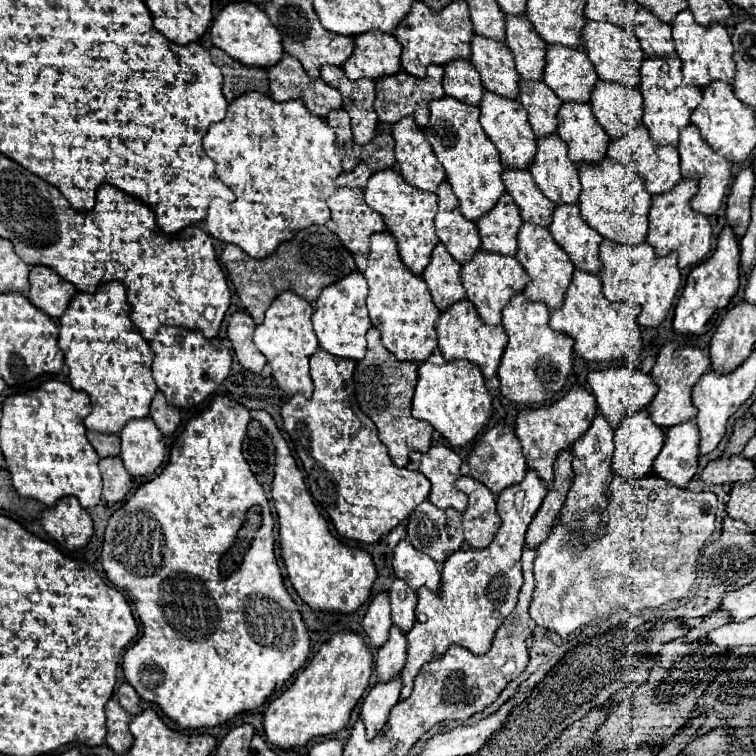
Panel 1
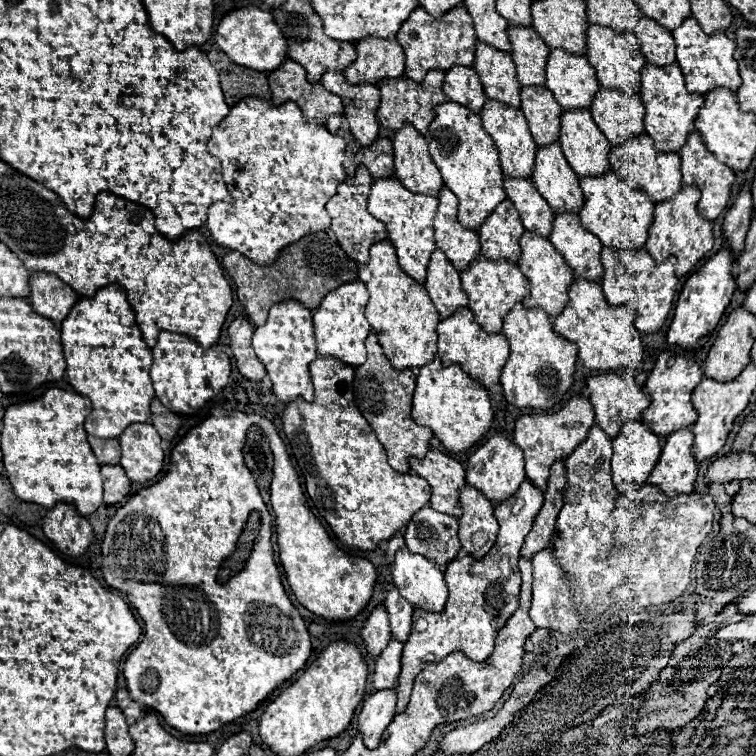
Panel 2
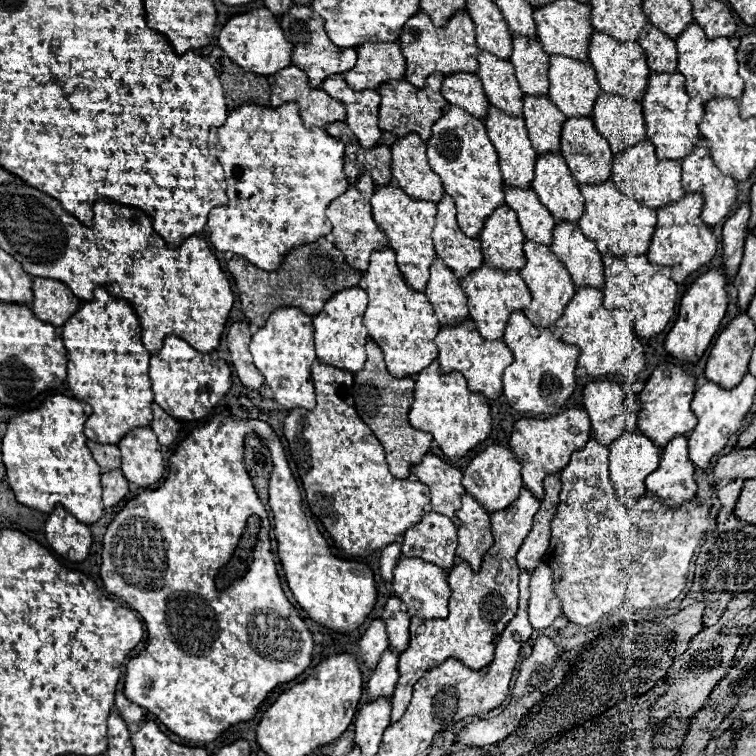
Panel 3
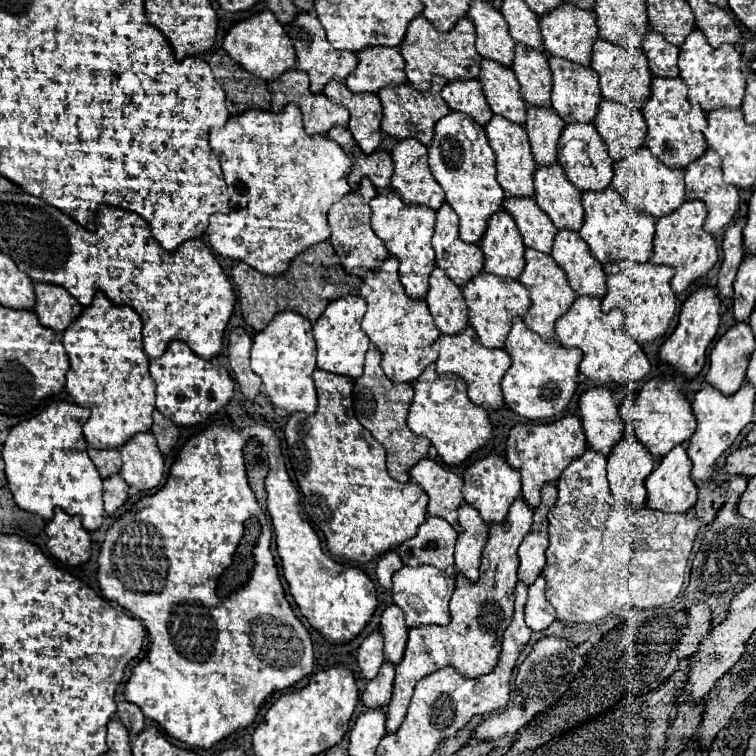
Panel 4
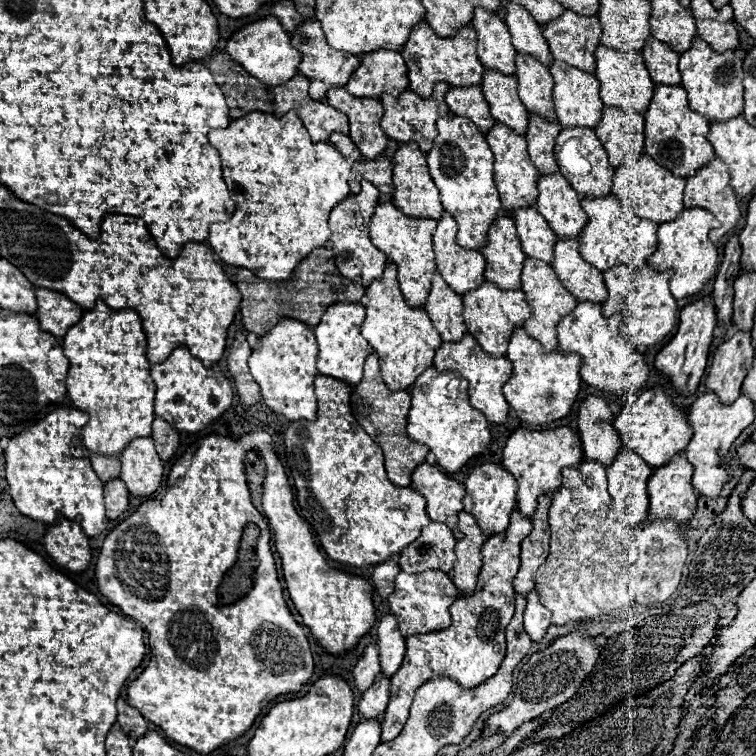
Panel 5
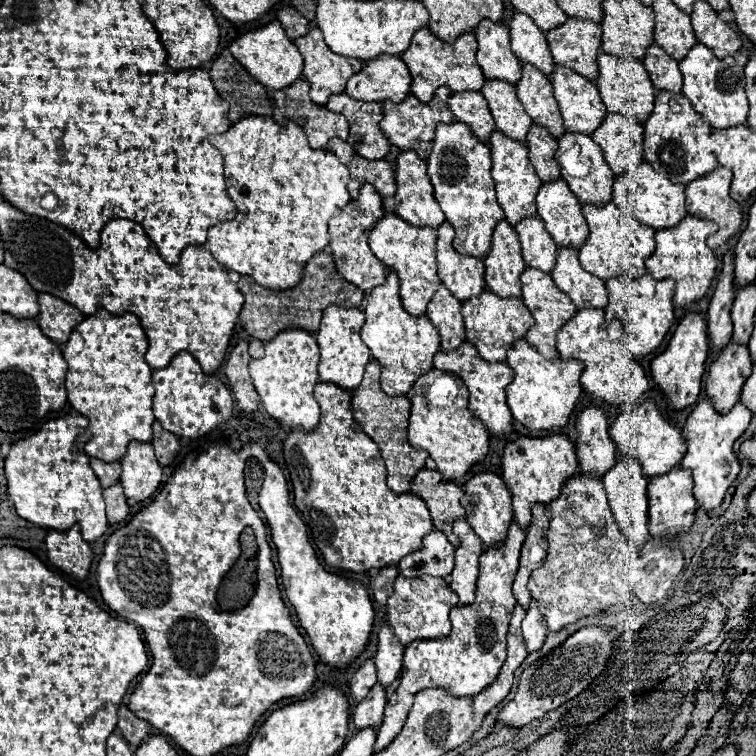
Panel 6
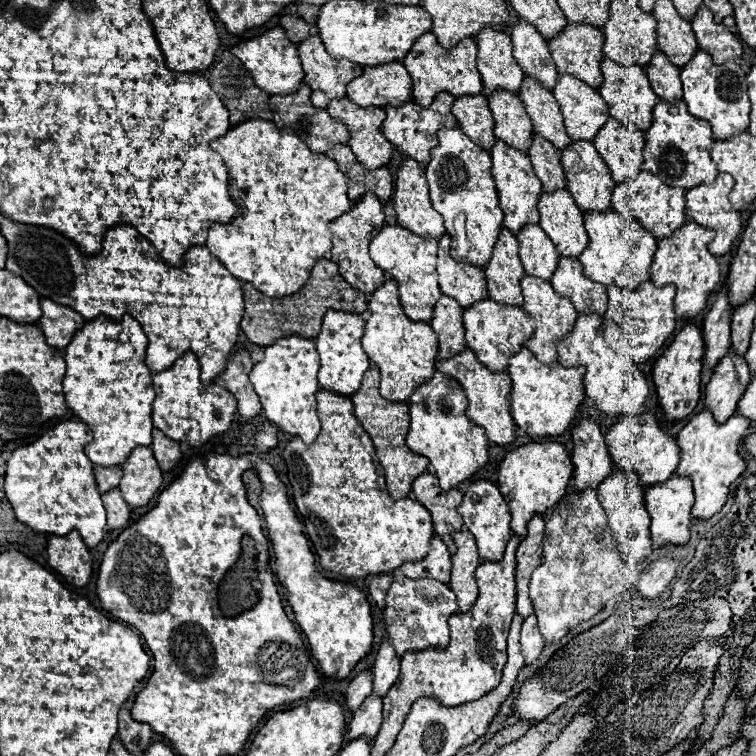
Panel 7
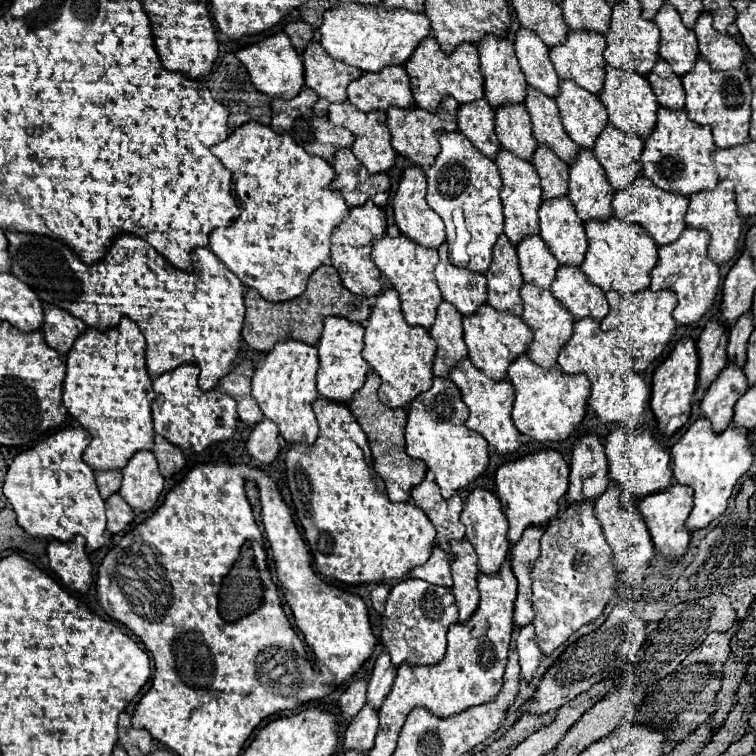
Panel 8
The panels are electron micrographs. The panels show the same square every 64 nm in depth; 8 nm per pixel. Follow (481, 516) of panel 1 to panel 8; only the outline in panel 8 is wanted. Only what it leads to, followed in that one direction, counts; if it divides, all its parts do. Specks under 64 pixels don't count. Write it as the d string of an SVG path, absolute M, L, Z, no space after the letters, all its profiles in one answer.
M466 540L452 542L450 548L452 548L452 554L454 554L454 562L452 562L452 578L454 578L452 594L454 594L458 610L460 610L458 622L468 622L470 614L474 614L476 608L478 608L476 552L474 552L472 544L466 542Z

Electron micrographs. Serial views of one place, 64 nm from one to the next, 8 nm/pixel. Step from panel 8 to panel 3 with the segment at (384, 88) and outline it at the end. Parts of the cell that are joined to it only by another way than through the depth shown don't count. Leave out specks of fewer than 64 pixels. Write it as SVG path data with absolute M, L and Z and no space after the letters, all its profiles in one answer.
M366 42L356 48L358 62L344 74L352 90L376 90L388 80L404 80L406 60L398 44L392 42Z

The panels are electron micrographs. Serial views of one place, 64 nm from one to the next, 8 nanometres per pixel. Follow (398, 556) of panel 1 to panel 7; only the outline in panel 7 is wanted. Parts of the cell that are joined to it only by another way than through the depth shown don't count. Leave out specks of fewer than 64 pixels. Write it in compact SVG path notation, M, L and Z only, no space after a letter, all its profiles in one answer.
M418 578L418 580L394 580L386 594L384 608L384 630L390 638L398 658L406 652L420 652L426 648L446 648L448 644L448 618L458 612L456 594L438 580Z

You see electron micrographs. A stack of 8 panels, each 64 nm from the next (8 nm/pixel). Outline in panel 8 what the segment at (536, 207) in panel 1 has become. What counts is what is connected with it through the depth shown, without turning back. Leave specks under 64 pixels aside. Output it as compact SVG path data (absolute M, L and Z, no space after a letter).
M540 236L524 238L518 244L520 270L526 284L538 284L538 288L550 288L560 268L558 260L550 254Z

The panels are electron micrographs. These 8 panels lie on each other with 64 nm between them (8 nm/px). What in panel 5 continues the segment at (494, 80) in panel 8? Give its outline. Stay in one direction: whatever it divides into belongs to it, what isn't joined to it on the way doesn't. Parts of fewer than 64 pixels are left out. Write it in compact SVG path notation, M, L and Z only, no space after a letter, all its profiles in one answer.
M482 8L476 10L472 26L478 34L478 60L486 70L500 74L516 74L516 50L510 42L510 32L500 16L490 14Z

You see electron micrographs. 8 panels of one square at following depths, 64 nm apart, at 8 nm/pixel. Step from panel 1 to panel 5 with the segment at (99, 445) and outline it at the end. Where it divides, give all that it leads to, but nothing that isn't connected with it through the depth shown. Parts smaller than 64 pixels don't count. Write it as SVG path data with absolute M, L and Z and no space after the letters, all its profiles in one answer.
M90 454L90 460L92 460L92 468L96 470L98 478L104 484L114 480L114 478L118 478L118 474L120 474L118 456L96 456L96 454Z

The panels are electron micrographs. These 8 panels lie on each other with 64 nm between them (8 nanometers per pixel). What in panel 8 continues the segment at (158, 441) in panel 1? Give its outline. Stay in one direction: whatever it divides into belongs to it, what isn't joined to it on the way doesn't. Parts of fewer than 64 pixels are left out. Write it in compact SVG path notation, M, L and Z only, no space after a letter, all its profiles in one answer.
M138 452L130 458L122 470L120 496L140 512L150 512L164 488L164 478L158 472L158 464L152 452Z

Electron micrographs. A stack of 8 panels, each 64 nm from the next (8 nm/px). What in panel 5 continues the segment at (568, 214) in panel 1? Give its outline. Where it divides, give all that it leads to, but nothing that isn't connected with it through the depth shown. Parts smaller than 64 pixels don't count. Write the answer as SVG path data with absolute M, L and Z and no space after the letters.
M558 240L554 246L552 266L558 272L558 280L578 302L604 304L608 290L602 280L602 272L586 264L578 252L578 240Z

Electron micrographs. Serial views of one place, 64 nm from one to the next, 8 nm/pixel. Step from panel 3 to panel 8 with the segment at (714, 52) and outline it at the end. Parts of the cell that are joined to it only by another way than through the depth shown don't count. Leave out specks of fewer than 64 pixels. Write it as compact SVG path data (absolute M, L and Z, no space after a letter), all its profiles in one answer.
M698 58L698 64L692 68L692 72L682 76L682 84L686 90L688 118L696 124L710 126L714 134L714 144L718 148L734 148L738 144L746 144L748 124L750 124L752 88L742 70L712 72L710 64L706 64L704 58Z

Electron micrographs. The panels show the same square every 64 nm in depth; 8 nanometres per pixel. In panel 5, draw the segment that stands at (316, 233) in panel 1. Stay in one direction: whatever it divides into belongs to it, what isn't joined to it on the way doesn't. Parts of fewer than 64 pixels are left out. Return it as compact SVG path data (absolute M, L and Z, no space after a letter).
M316 248L310 256L306 256L298 264L294 278L288 280L286 284L258 280L250 270L238 268L236 286L242 294L240 314L244 328L248 332L254 332L256 336L264 336L266 332L270 332L270 328L274 328L282 318L296 318L302 320L302 324L316 326L330 304L360 302L360 298L364 296L364 286L344 278L334 264L334 252L326 248Z

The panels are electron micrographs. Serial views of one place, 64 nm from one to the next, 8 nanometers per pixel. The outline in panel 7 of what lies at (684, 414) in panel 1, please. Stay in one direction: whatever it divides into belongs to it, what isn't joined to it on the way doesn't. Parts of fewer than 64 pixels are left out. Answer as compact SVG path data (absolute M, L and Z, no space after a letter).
M642 412L636 416L626 416L618 424L614 424L606 434L606 444L610 458L614 462L616 472L636 472L642 488L650 488L654 484L662 484L662 480L668 480L678 466L678 446L676 440L660 428L654 414Z

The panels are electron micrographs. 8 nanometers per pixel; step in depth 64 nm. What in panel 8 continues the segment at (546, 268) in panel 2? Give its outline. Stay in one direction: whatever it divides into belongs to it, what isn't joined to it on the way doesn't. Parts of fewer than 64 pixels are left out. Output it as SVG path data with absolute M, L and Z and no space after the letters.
M524 284L522 290L520 290L520 298L524 302L524 314L522 314L522 320L526 322L526 326L530 326L534 338L532 338L532 344L528 348L528 356L530 360L534 360L534 364L542 366L542 368L550 368L550 366L556 366L556 360L558 360L558 352L562 350L562 346L570 340L572 336L572 326L574 326L574 320L572 320L572 314L566 312L552 296L550 290L540 290L538 286L532 286L532 284Z

